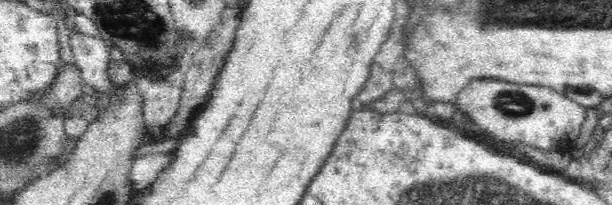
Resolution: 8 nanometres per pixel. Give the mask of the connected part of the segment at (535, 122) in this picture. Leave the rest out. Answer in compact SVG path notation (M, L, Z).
M490 78L470 81L453 103L465 119L470 119L492 139L508 145L518 143L522 149L538 151L566 153L574 147L586 119L583 106L551 87L506 83Z

